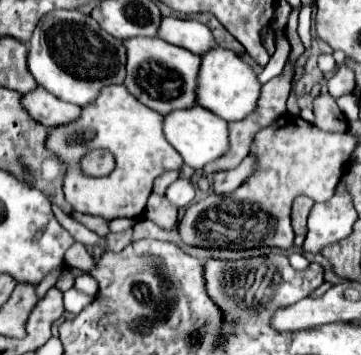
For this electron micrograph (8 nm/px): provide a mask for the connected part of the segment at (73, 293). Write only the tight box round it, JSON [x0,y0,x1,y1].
[63,287,93,317]

